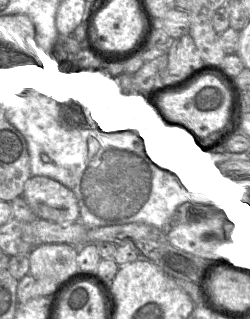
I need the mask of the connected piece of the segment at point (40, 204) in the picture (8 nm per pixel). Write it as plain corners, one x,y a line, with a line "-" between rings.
31,176
22,197
37,218
56,223
79,219
79,206
73,191
50,176

